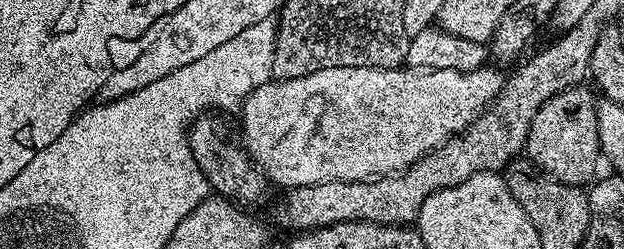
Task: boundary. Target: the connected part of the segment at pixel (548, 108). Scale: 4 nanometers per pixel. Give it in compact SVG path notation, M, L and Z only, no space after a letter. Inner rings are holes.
M562 93L554 95L554 99L547 101L541 110L538 111L538 115L534 115L534 119L530 123L530 131L528 132L526 157L541 173L548 174L555 181L584 187L597 176L596 164L601 164L602 161L600 140L598 139L598 119L596 118L598 101L597 98L594 99L592 97L572 96L576 95L565 95Z

